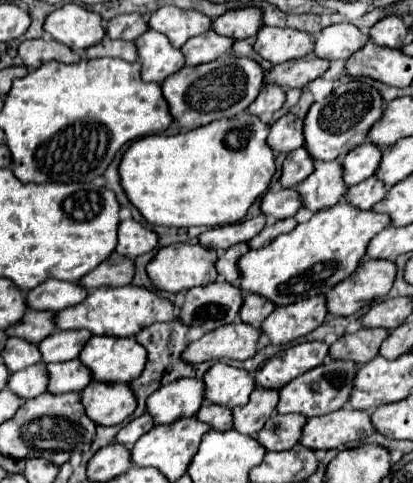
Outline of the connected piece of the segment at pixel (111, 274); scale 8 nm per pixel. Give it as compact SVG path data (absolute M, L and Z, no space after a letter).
M111 255L107 261L103 261L101 267L93 269L91 273L87 273L79 285L83 285L85 289L97 289L103 285L113 285L113 287L121 287L121 285L129 285L133 281L135 275L135 263L129 257L123 255Z

